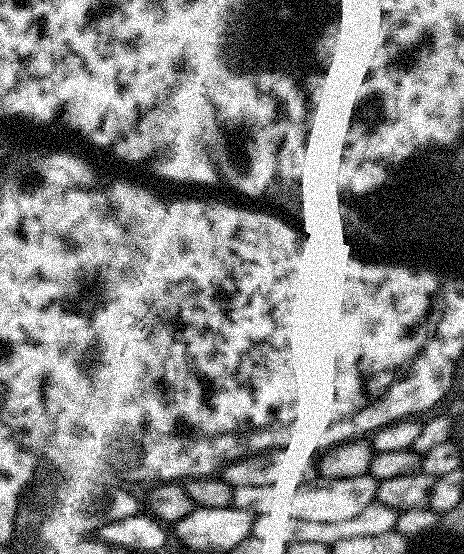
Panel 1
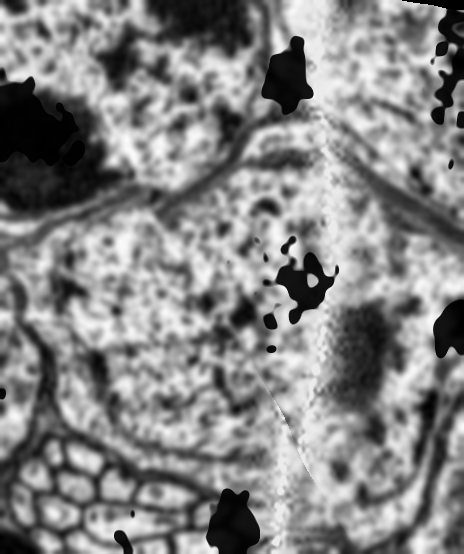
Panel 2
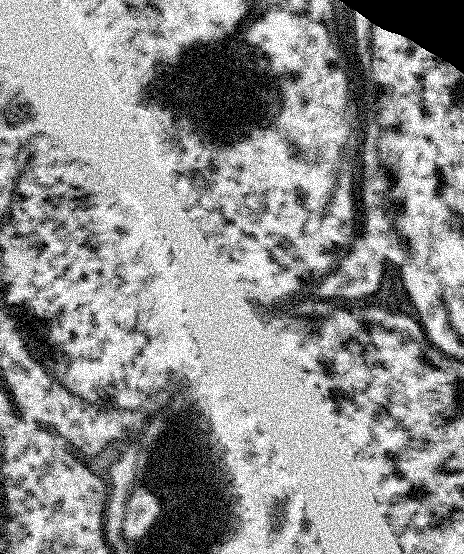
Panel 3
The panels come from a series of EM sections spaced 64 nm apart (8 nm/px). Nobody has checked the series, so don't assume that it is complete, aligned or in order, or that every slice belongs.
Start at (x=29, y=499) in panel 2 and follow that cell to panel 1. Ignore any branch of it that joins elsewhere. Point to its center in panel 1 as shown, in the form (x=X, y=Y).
(x=447, y=492)

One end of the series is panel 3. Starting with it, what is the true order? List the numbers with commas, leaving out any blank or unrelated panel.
3, 2, 1

